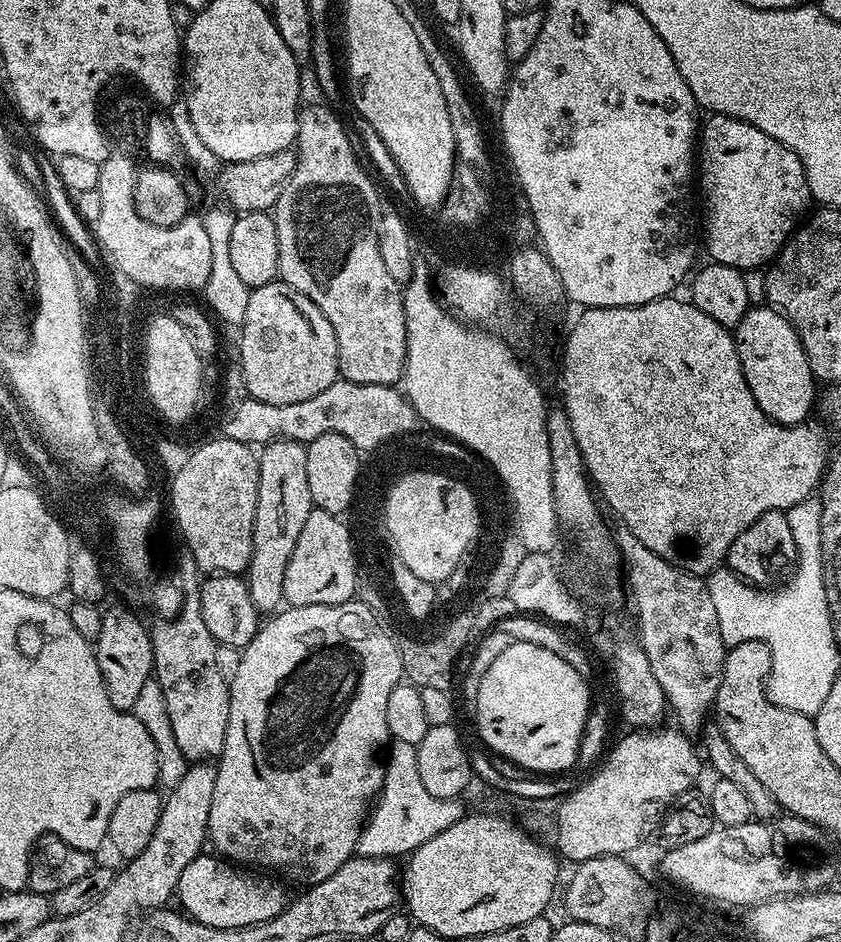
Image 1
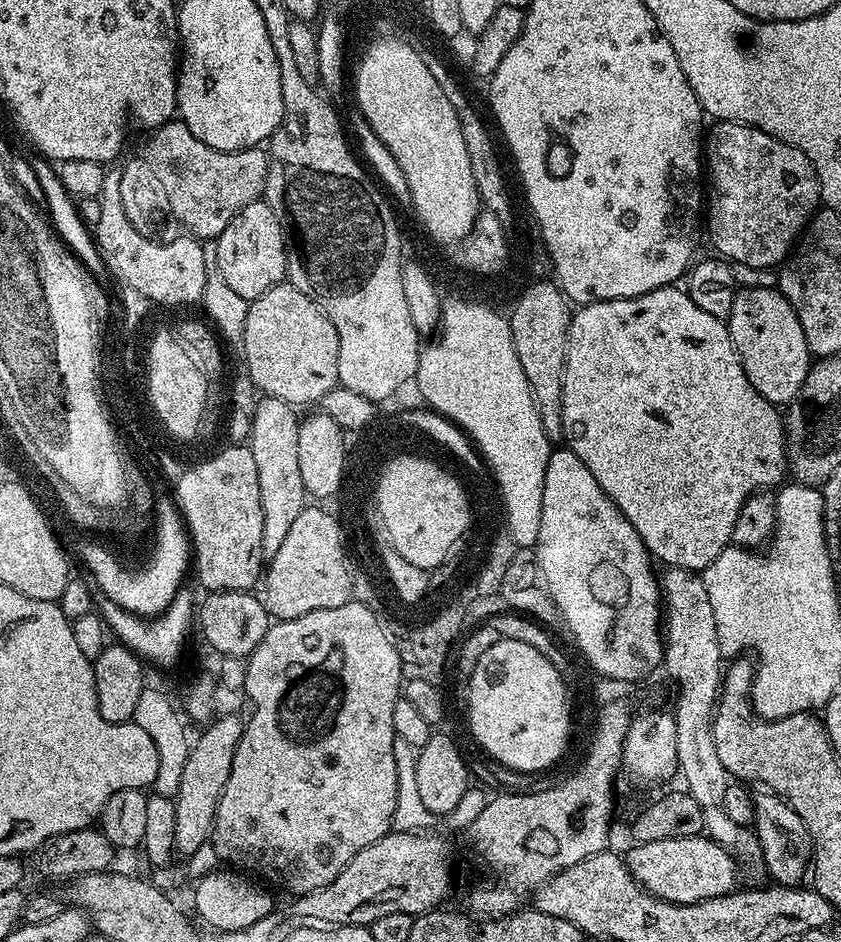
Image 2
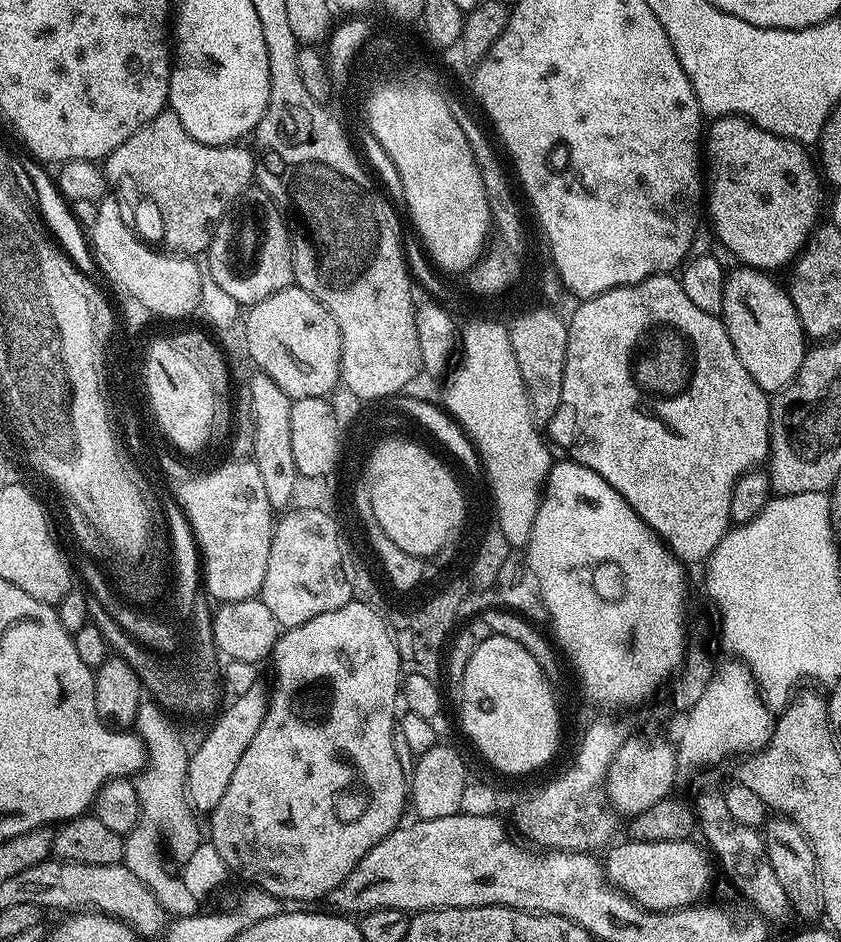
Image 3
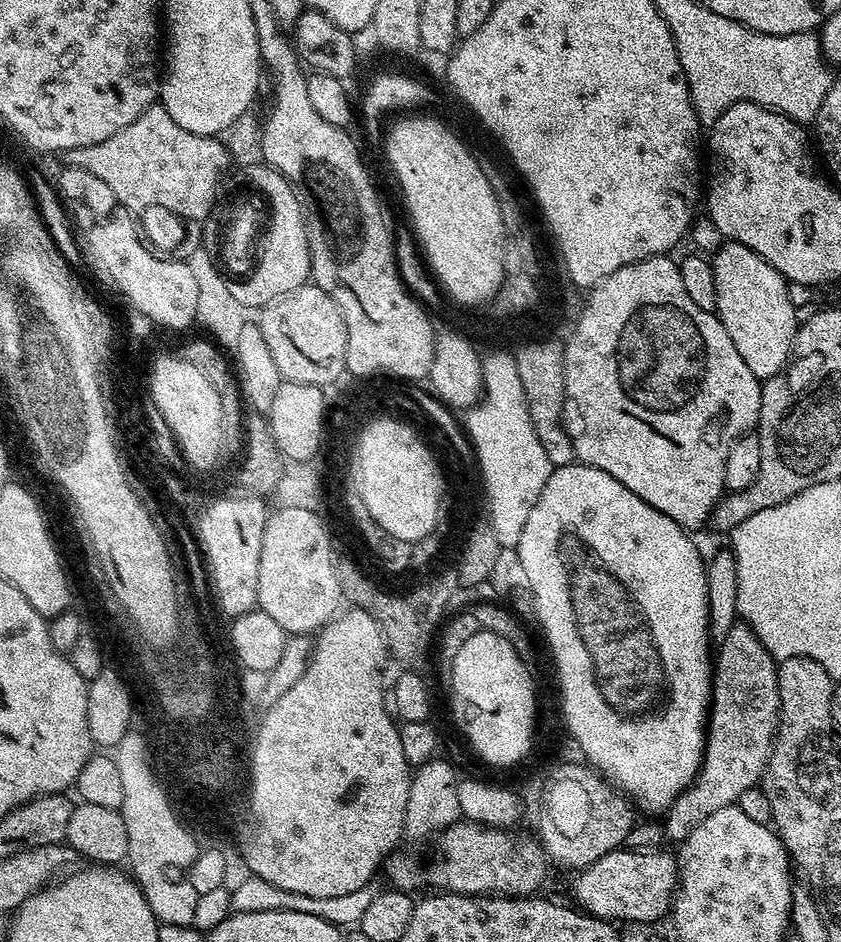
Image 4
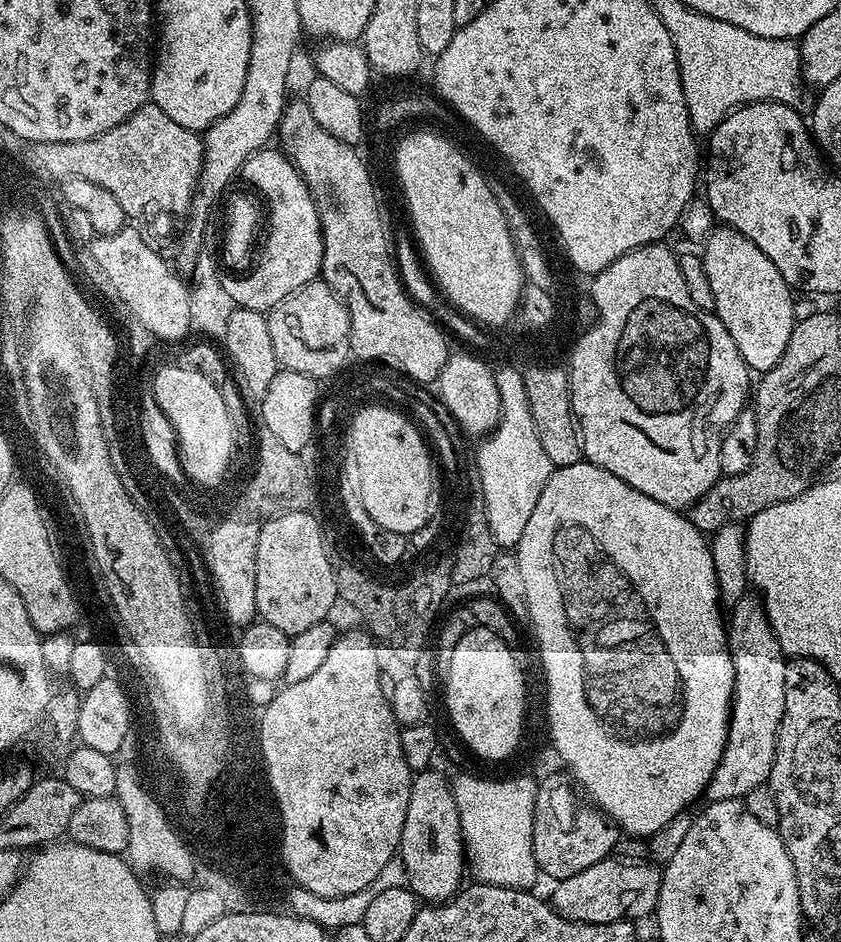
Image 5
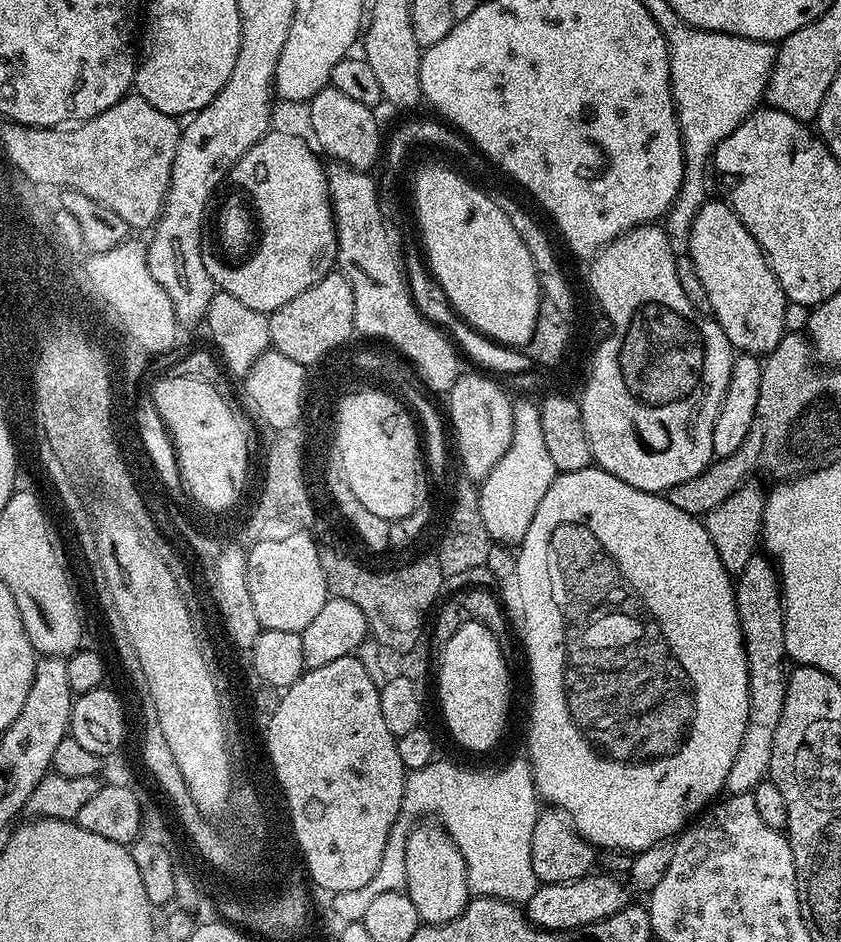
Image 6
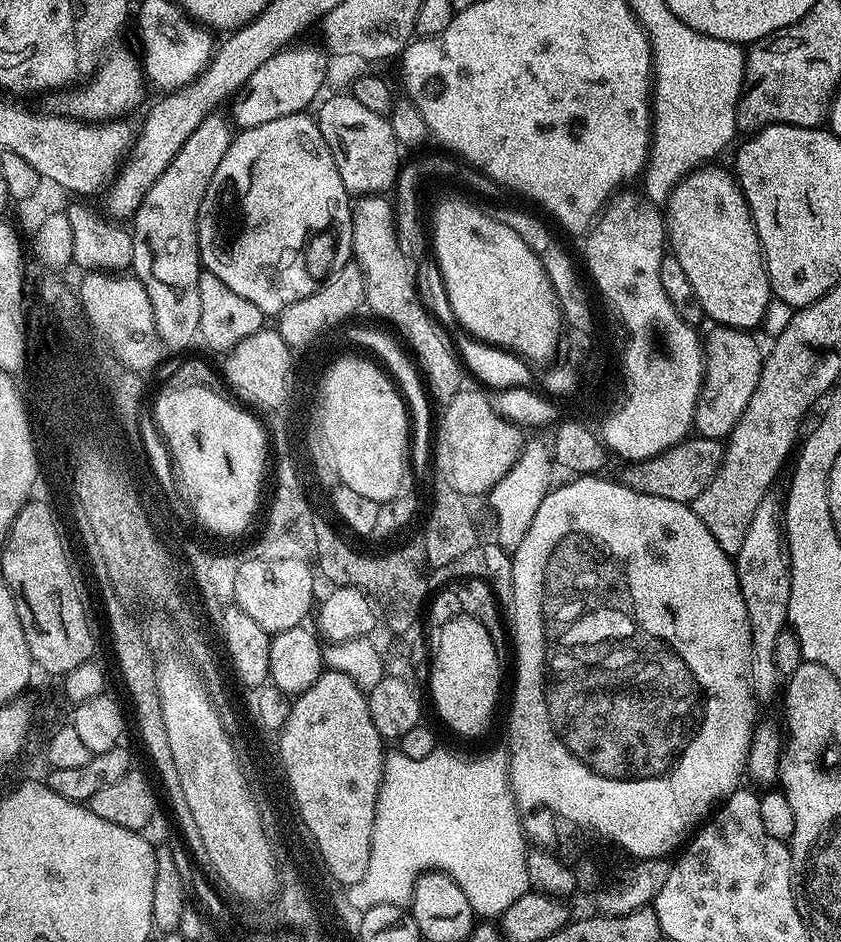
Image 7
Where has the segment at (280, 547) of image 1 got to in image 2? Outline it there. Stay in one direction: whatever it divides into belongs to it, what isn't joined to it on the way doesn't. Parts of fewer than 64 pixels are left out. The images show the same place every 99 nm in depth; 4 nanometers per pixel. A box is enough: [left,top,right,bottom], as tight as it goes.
[250,396,306,554]

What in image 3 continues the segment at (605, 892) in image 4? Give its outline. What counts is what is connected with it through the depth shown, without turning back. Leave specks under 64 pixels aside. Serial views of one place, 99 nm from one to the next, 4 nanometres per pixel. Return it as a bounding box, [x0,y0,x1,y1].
[603,839,708,912]

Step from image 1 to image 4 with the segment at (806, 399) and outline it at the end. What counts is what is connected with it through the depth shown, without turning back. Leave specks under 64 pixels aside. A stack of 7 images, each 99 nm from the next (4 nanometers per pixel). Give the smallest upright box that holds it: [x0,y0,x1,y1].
[710,239,796,378]

